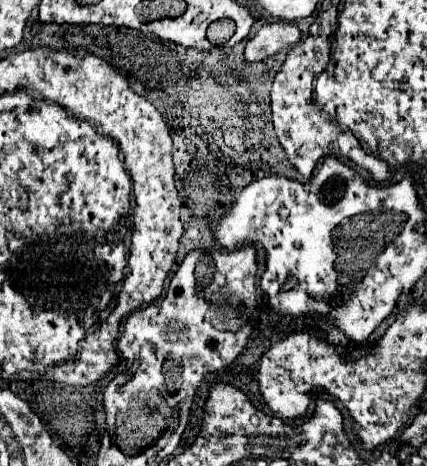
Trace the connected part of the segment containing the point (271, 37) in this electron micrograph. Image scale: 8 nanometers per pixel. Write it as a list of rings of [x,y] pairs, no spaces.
[[[268,23],[256,31],[246,43],[246,61],[262,61],[282,47],[292,47],[300,39],[300,29],[294,23]]]

